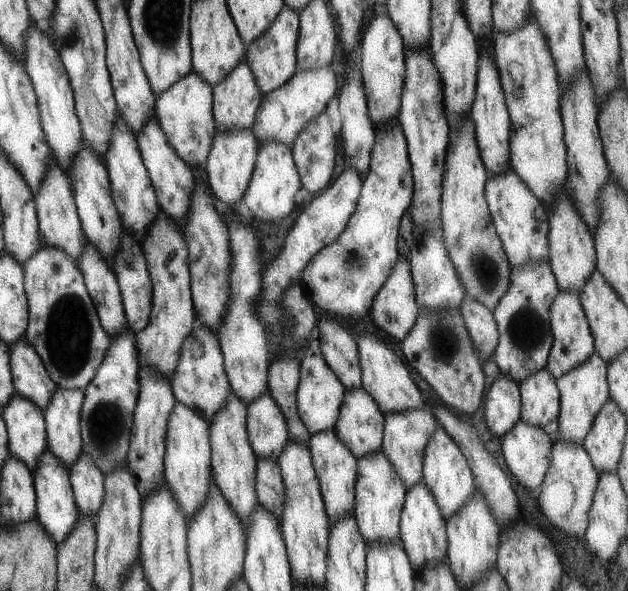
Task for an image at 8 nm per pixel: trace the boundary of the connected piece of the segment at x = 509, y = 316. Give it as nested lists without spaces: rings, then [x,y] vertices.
[[[546,260],[534,264],[528,262],[520,268],[510,267],[508,288],[504,296],[496,302],[493,310],[497,330],[497,343],[494,347],[494,362],[506,378],[520,384],[526,376],[546,368],[548,353],[552,344],[548,308],[557,293],[557,286],[550,263]]]

